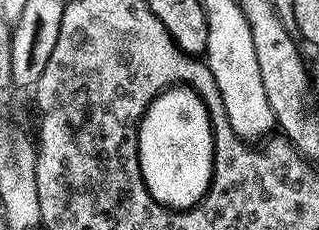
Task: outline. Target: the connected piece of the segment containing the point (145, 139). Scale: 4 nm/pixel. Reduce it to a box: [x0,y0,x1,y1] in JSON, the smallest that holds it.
[137,86,214,212]

